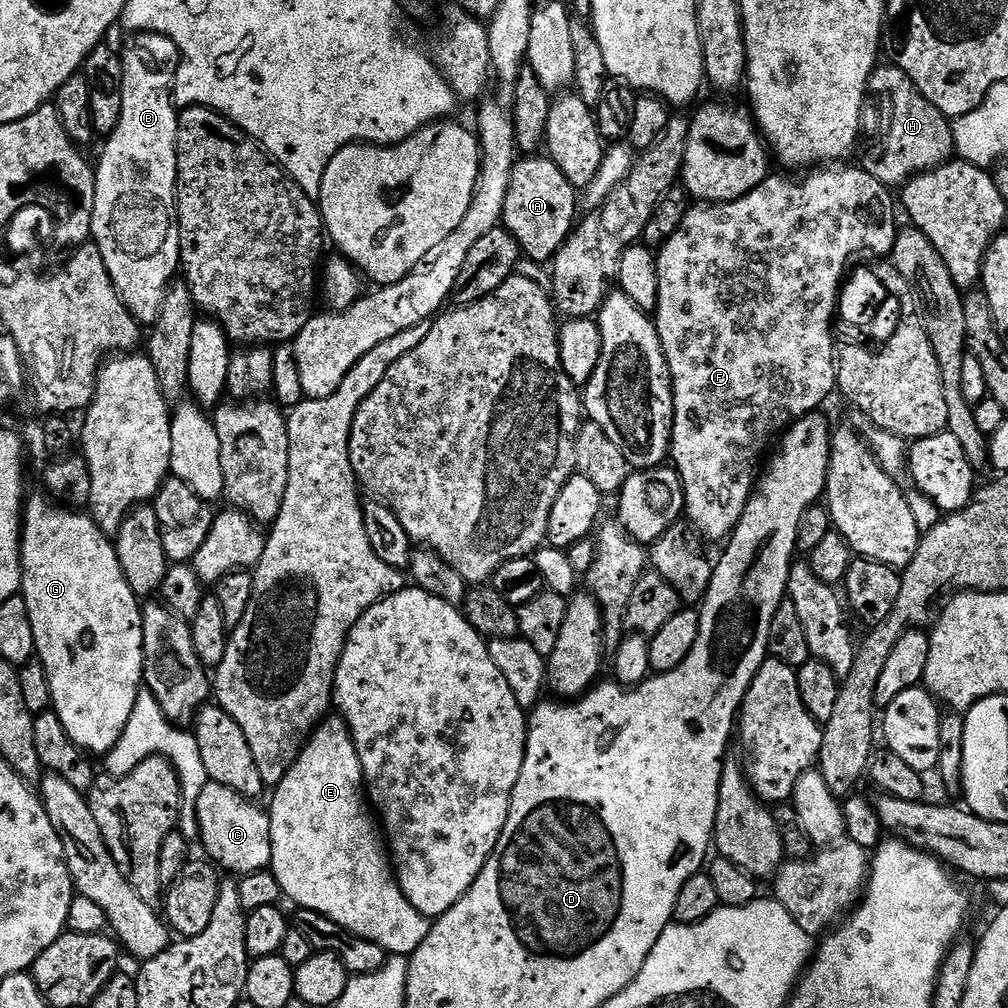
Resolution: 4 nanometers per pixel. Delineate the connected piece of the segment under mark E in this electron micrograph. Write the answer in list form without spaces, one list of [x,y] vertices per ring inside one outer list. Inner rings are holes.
[[[332,714],[321,719],[308,737],[294,766],[290,766],[273,792],[276,793],[272,796],[272,808],[267,809],[272,839],[270,870],[278,878],[281,893],[287,899],[289,896],[296,906],[329,916],[338,922],[340,928],[382,946],[385,952],[393,956],[411,957],[418,946],[422,946],[430,920],[414,910],[414,906],[410,906],[402,894],[396,882],[385,837],[378,831],[373,813],[367,807],[360,808],[360,803],[366,800],[364,771],[352,741],[352,732],[343,716]]]

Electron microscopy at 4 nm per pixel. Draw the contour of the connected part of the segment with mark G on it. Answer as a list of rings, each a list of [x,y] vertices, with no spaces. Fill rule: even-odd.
[[[29,495],[24,505],[20,533],[20,592],[26,608],[30,610],[30,624],[34,626],[36,656],[48,674],[51,711],[58,714],[62,726],[66,726],[66,734],[70,734],[72,741],[85,754],[104,758],[118,738],[122,738],[126,722],[130,722],[130,714],[134,714],[134,702],[142,690],[142,604],[122,574],[116,545],[109,533],[103,532],[91,515],[64,506],[53,506],[47,495],[39,495]]]

